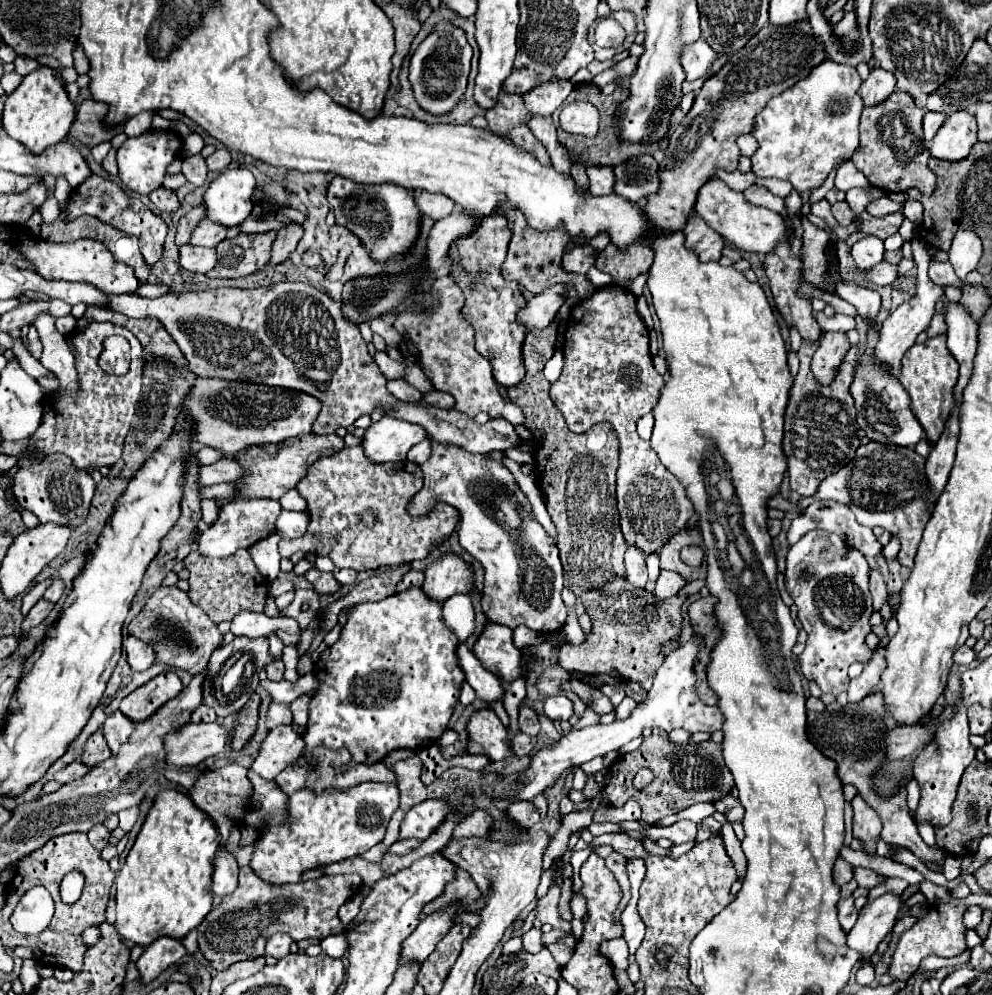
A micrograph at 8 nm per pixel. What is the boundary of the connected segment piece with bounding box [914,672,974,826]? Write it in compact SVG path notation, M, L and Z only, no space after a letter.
M952 672L946 686L946 706L954 708L956 714L942 722L936 730L934 742L930 742L920 756L914 762L914 778L920 784L920 804L918 804L918 818L928 820L932 824L950 824L952 822L952 802L956 798L956 788L960 782L960 776L964 774L966 766L974 760L974 746L970 744L968 736L968 718L966 718L966 706L962 704L962 684L960 674Z

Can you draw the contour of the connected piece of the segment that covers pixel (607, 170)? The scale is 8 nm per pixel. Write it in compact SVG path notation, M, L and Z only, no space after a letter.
M588 166L588 178L590 178L590 192L592 194L610 194L614 192L614 174L610 166Z

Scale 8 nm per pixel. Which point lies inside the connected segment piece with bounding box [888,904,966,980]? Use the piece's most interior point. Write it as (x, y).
(941, 932)

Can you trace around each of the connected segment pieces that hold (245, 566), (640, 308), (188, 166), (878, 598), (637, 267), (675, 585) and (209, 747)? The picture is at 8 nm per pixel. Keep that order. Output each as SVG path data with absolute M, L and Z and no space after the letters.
M192 550L184 560L184 566L190 570L190 580L188 580L190 600L196 606L200 606L216 624L232 620L242 610L250 612L264 610L268 596L268 580L260 576L248 550L236 550L230 558L208 558L202 556L198 550Z
M640 296L640 301L637 301L637 311L647 329L651 331L653 329L653 320L644 296Z
M196 154L196 156L186 158L186 160L182 162L182 174L184 174L186 180L192 182L194 186L202 186L202 184L206 182L206 174L208 174L204 156L202 156L202 154Z
M878 568L870 570L870 592L872 592L872 598L874 598L874 610L880 610L880 606L888 598L888 590L886 590L886 580L880 574Z
M606 246L606 250L596 258L596 268L610 274L614 284L626 286L626 280L632 280L644 274L650 268L652 254L648 246L630 246L626 254L618 254L614 246Z
M662 570L660 576L658 576L658 580L656 580L656 590L654 590L654 594L656 594L658 598L666 600L666 598L678 594L686 584L688 584L688 582L686 582L680 574L664 572L664 570Z
M216 722L186 724L182 730L166 734L166 762L182 768L196 766L210 756L222 754L230 736L232 732Z

